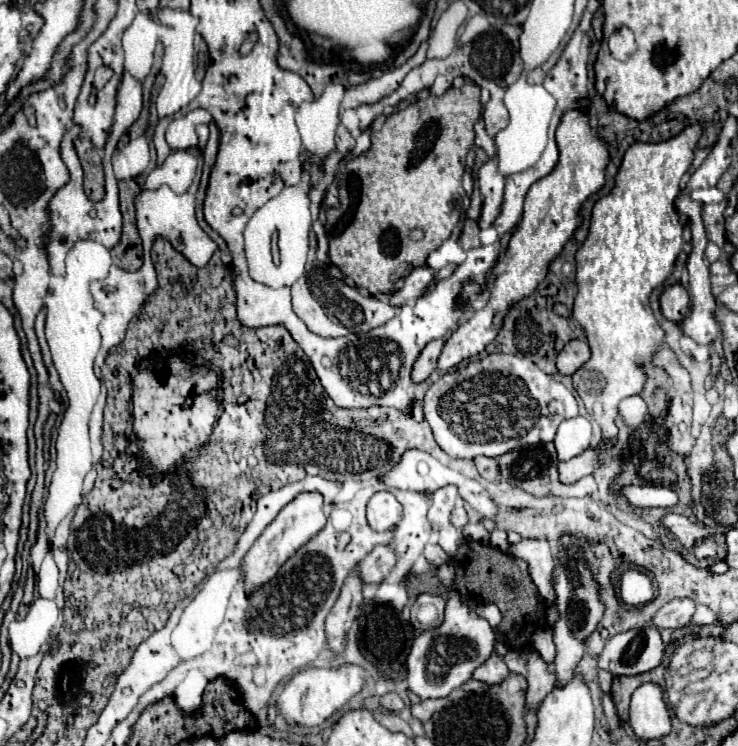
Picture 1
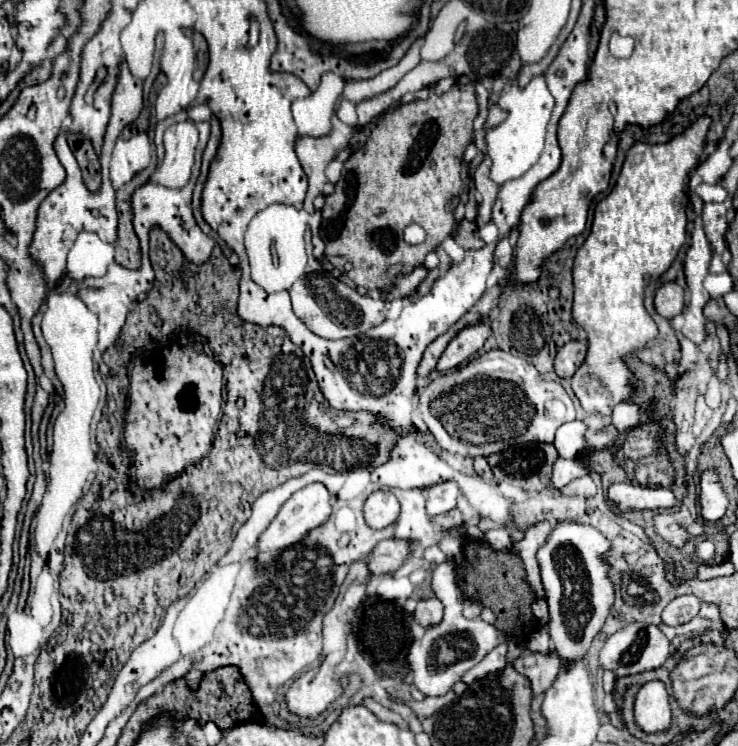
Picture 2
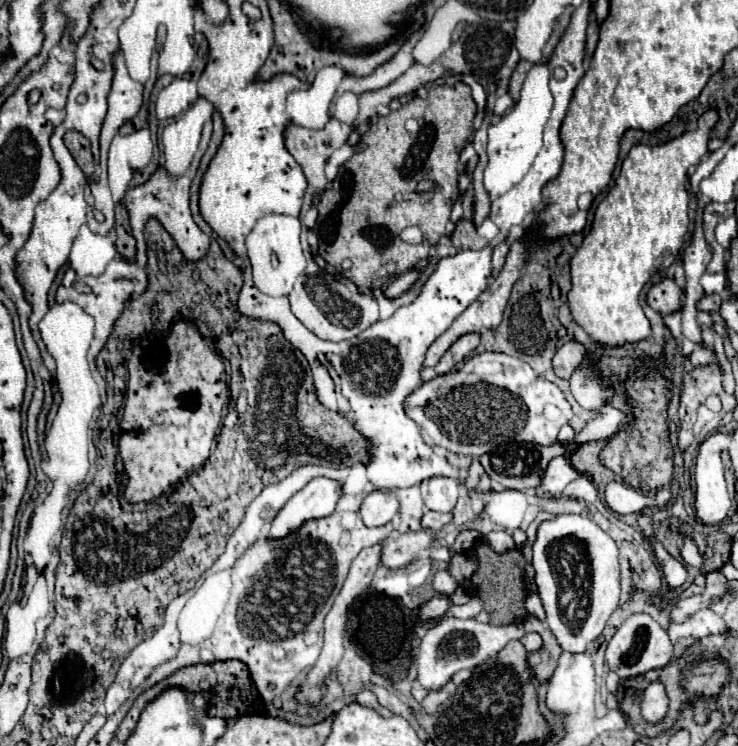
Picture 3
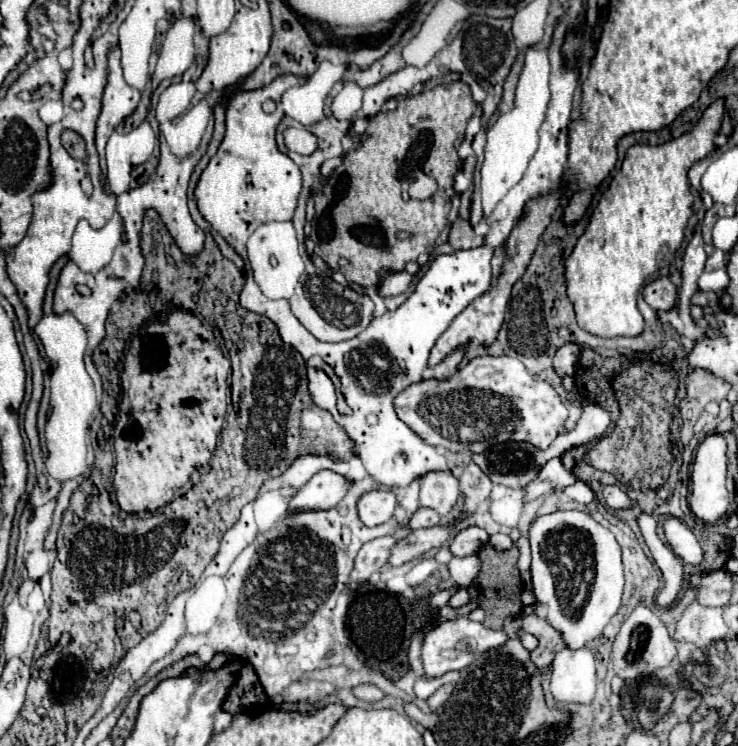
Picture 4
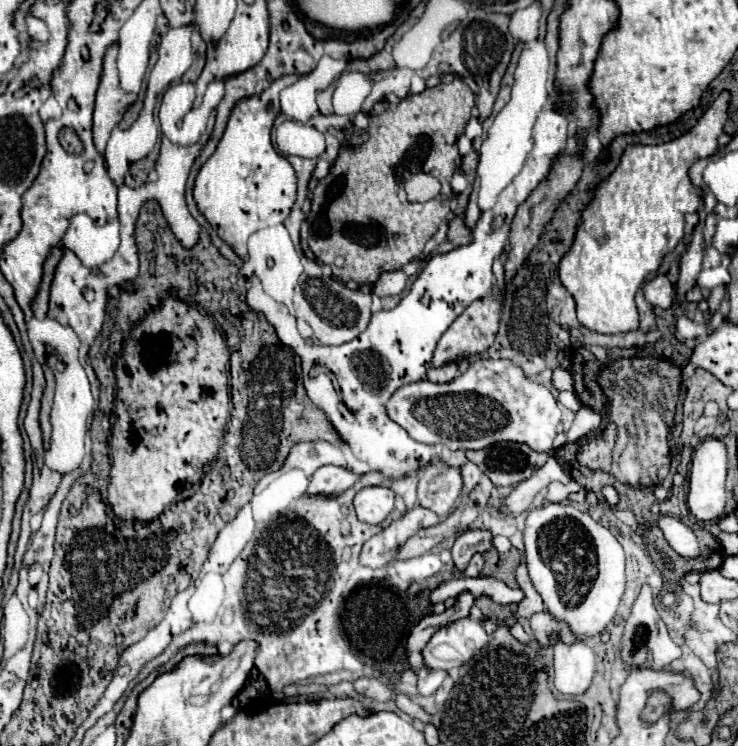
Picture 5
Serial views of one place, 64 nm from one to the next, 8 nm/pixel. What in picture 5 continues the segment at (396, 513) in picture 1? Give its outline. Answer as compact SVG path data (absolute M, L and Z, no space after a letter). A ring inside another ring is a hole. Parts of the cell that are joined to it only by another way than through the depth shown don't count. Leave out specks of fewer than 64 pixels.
M370 486L354 498L356 514L366 524L380 524L394 510L394 492L384 486Z

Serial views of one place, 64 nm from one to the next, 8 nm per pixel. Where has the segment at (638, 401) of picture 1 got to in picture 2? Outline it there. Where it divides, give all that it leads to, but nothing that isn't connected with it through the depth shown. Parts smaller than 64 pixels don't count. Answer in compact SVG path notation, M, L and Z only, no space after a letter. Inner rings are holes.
M620 402L614 408L612 420L614 420L614 426L620 432L626 432L626 430L638 426L638 422L640 422L640 406L638 404L632 404L632 402Z

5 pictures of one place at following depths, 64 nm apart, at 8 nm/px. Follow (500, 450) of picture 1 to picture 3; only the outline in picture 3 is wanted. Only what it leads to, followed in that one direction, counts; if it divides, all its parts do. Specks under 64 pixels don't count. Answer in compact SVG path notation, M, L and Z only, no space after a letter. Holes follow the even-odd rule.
M502 352L476 354L462 368L424 382L408 396L406 412L428 430L434 444L464 456L488 454L508 440L550 446L556 442L558 430L574 416L556 384L536 376L520 358Z

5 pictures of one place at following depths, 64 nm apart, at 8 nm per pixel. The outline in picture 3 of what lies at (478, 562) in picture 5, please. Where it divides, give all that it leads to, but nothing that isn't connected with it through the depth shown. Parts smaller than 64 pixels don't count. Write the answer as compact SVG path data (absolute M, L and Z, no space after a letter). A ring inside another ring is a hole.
M456 554L450 560L450 570L452 570L454 578L458 582L462 582L462 580L470 578L472 572L477 570L477 562L475 559L464 554Z

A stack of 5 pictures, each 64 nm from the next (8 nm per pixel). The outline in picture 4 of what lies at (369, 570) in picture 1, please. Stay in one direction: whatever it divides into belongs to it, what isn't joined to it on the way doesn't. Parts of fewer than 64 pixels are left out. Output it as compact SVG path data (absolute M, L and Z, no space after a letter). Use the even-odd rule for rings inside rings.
M434 526L410 532L404 540L398 540L392 546L392 556L388 562L392 566L402 566L410 560L416 560L418 556L424 556L424 552L440 548L448 538L448 534L452 532L452 528L454 526Z

